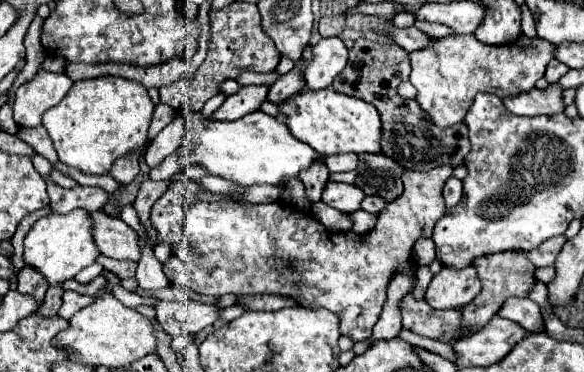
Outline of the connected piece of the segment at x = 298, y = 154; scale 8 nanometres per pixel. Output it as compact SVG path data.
M183 110L183 116L187 122L185 124L187 132L181 140L181 146L177 148L181 170L191 170L195 166L201 166L209 174L231 180L241 186L253 186L253 184L279 186L283 178L297 176L299 170L311 166L319 158L319 154L315 154L311 146L293 138L281 120L267 116L261 110L233 122L205 118L201 112L189 112L189 110Z

